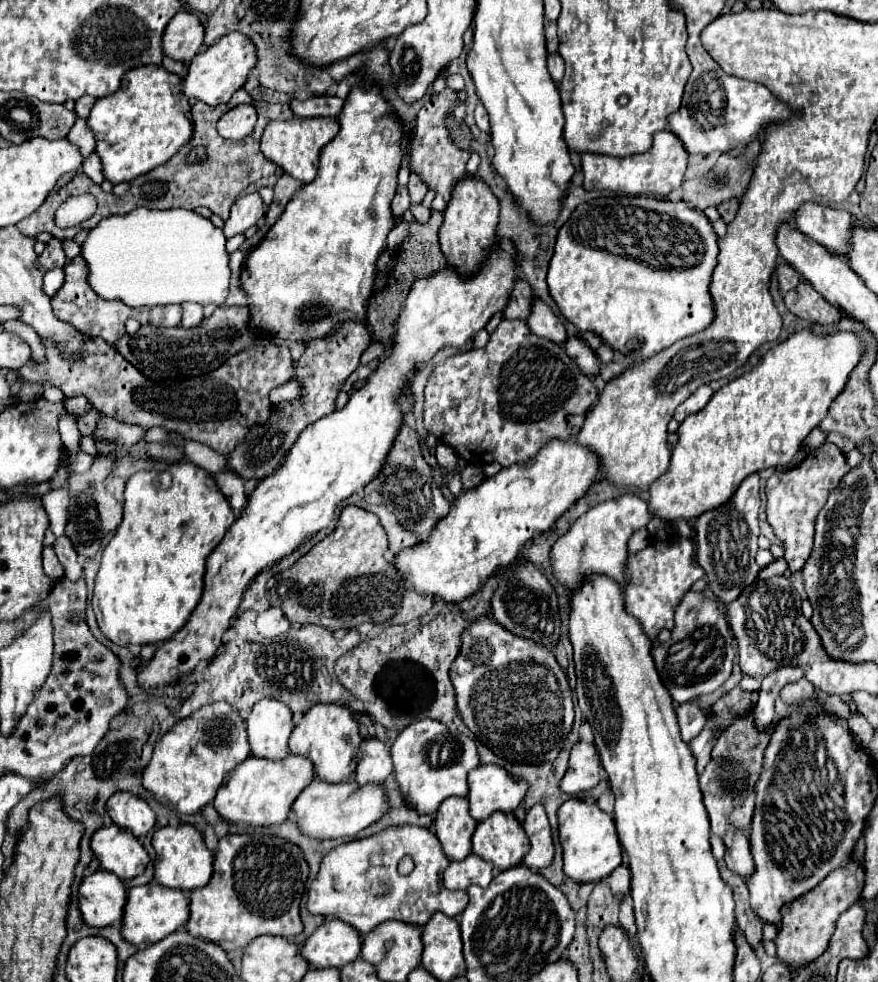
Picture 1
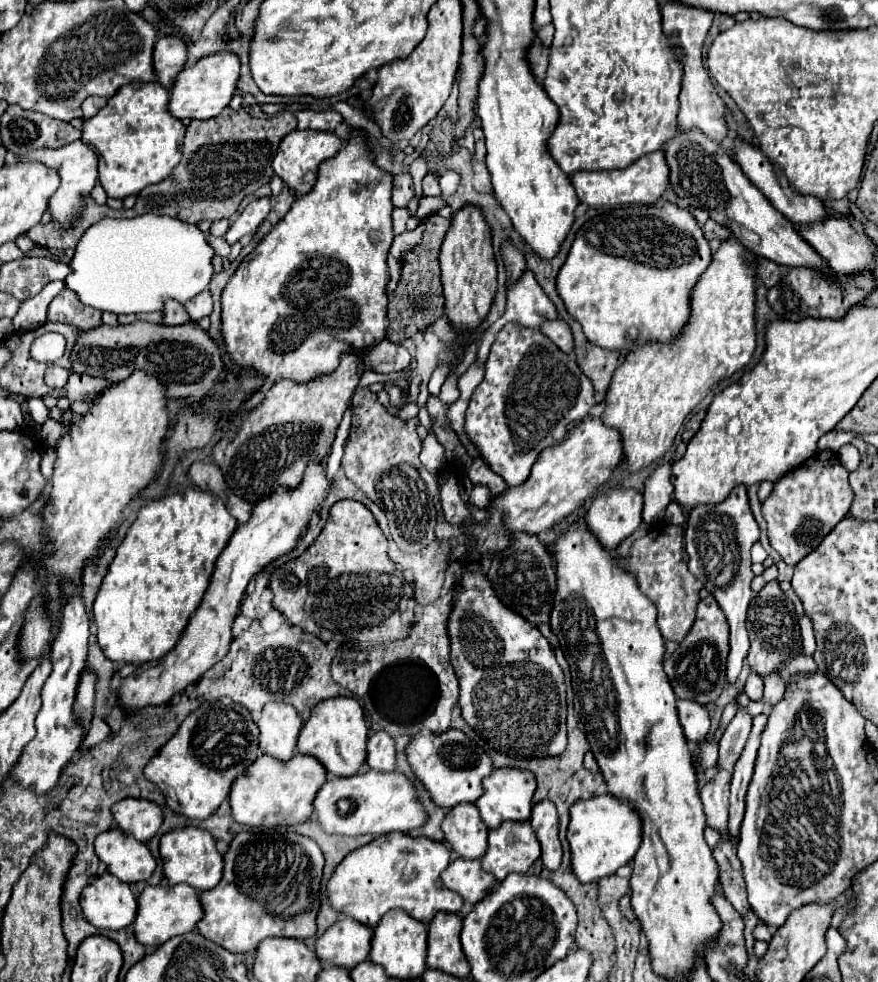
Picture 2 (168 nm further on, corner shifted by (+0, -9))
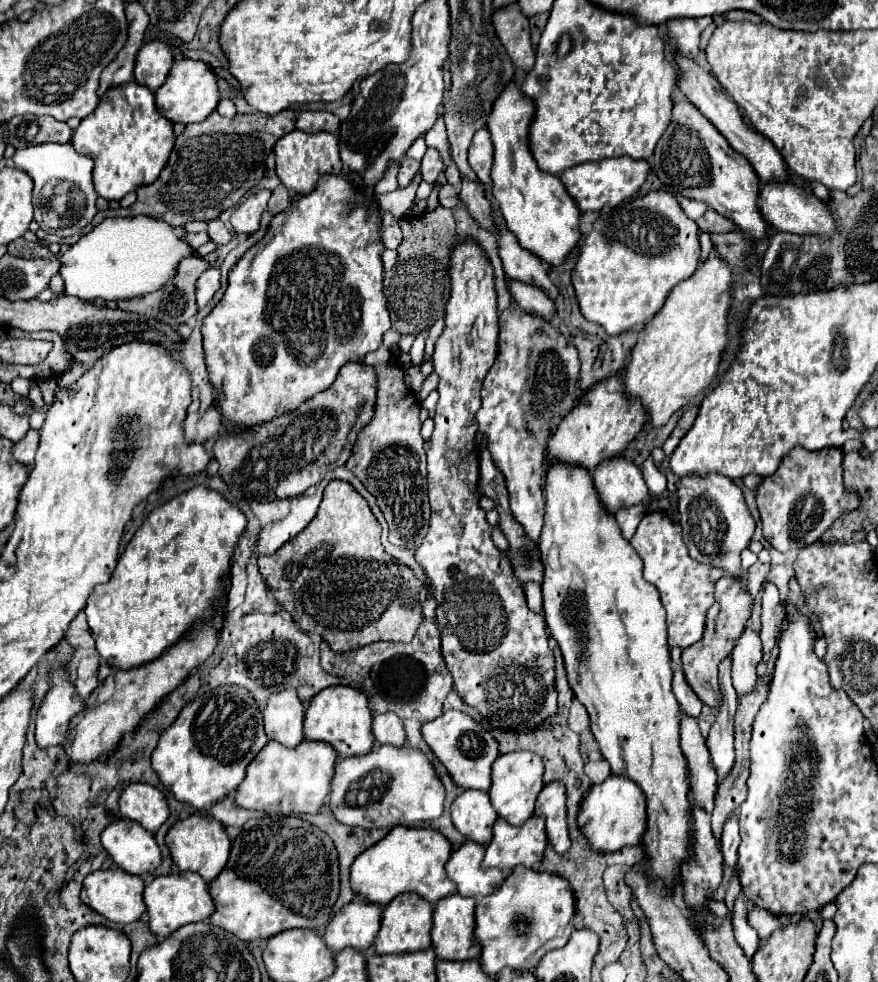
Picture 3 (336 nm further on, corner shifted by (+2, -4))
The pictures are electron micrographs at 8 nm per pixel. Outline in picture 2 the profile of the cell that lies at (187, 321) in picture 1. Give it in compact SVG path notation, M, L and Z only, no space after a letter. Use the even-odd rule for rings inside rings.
M206 290L206 292L198 294L196 298L188 300L188 302L184 304L184 308L186 308L186 312L188 312L188 316L190 316L192 322L196 322L196 320L200 320L200 318L204 318L204 316L210 316L210 312L212 312L210 290Z

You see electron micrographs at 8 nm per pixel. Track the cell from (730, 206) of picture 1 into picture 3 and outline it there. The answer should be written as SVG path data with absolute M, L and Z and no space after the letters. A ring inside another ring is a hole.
M708 209L696 223L706 233L728 233L728 231L736 231L738 229L730 219L720 217L720 213L716 213L712 209Z

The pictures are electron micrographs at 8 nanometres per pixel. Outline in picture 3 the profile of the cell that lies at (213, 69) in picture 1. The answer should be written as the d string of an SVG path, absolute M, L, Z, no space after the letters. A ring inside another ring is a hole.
M194 59L176 61L172 65L172 71L168 73L166 83L154 91L154 97L156 97L156 109L160 111L160 115L164 115L172 123L184 123L184 125L204 121L220 101L214 73L206 63L194 61Z

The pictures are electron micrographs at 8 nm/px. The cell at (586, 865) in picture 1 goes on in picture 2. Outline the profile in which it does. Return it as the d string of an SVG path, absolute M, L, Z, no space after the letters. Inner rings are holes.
M610 794L594 796L590 800L578 800L574 808L570 808L570 826L566 832L570 844L570 862L576 878L580 882L598 882L606 876L616 874L618 868L626 866L642 840L640 820L630 804L618 800Z

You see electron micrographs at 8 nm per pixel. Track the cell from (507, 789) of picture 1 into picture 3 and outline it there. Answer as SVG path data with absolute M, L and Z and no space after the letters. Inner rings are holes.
M514 751L514 753L500 755L496 759L496 763L492 765L492 787L488 793L494 809L502 819L506 819L512 825L522 825L526 823L526 819L534 815L536 795L544 787L542 773L544 773L544 763L532 751Z

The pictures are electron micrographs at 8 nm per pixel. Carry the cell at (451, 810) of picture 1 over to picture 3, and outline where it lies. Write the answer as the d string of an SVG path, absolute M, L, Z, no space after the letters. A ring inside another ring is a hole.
M462 791L452 803L454 827L470 841L488 845L492 841L492 825L498 819L488 803L486 791Z

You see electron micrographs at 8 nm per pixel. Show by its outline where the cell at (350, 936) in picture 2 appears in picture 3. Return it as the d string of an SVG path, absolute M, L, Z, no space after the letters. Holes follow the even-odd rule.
M366 899L350 901L328 923L324 941L334 953L342 951L344 947L366 951L378 935L380 919L382 919L380 905L368 903Z

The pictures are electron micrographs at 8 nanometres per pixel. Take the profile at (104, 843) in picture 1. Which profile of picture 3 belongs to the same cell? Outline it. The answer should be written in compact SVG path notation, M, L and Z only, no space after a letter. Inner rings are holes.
M120 819L112 823L104 829L102 843L114 863L126 873L152 873L162 863L162 853L154 835L136 821Z

